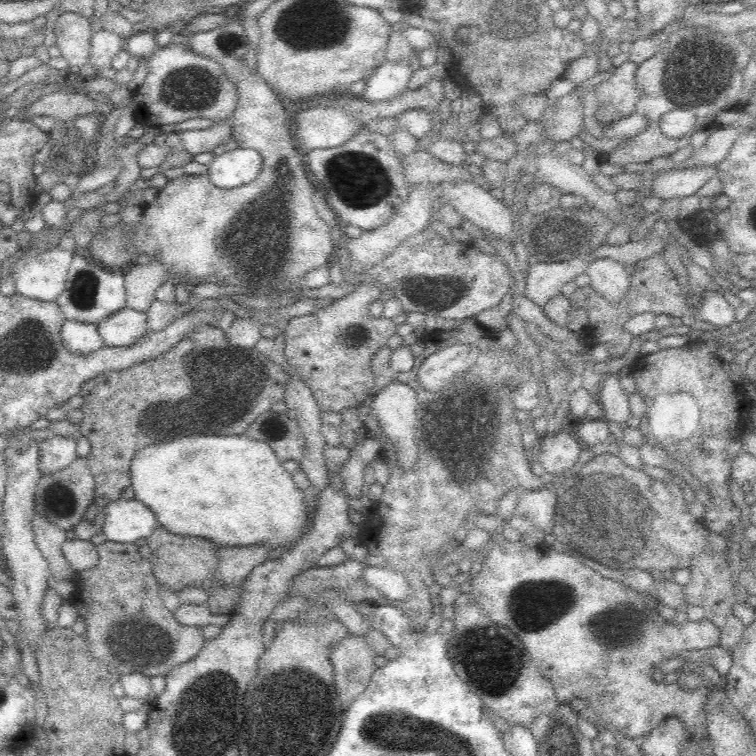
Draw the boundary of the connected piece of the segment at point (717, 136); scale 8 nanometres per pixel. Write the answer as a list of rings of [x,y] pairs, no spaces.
[[[720,126],[714,134],[706,139],[704,146],[692,154],[688,164],[702,168],[704,166],[716,166],[730,152],[736,137],[746,127],[748,126]]]

